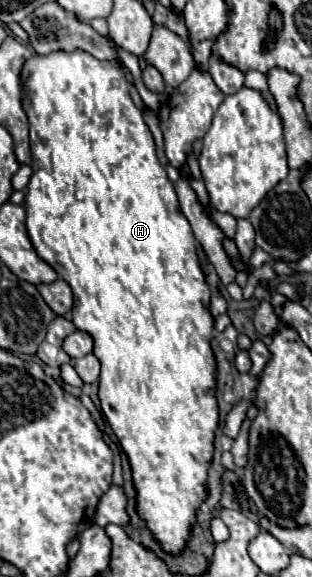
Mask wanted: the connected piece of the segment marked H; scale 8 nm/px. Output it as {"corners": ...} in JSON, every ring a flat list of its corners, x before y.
{"corners":[[56,51,50,55,32,55,24,69,22,69,23,98,22,105,26,109,28,121,30,121,30,151,32,151,32,169,34,175,28,183,28,193,24,207,26,209,26,227,30,241,36,249,36,253,72,287,74,293,74,309,72,309,72,323,80,331,88,331,94,339,94,355,98,357,102,365,100,373,100,403,102,413,114,433,120,439,122,449,126,451,130,465,132,465,132,477,138,491,138,513,146,521,148,529,160,539,166,551,180,553,184,549,184,541,188,537,190,525,194,523,194,511,206,497,206,475,208,465,214,451,214,429,218,425,218,405,214,397,214,371,216,361,210,349,210,333,214,329,214,317,208,311,210,303,210,289,204,279,204,273,200,269,198,261,198,241,194,239,194,233,190,229,190,223,182,215,176,199,176,191,172,181,168,179,164,167,160,165,156,151,154,151,154,139,144,123,142,111,136,109,136,105,130,99,130,93,126,93,126,77,120,69,112,67,108,61,98,61,92,55,84,51,64,53]]}

